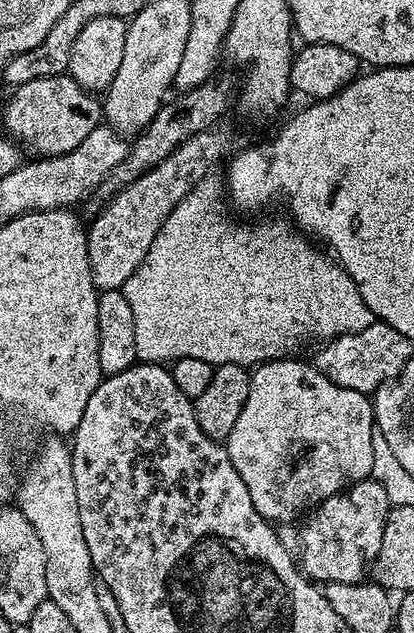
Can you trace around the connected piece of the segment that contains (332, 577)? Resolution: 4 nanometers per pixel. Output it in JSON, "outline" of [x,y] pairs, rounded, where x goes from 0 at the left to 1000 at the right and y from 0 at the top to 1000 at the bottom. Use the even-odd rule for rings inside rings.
{"outline":[[[901,757],[857,760],[853,766],[802,782],[778,793],[737,818],[739,831],[727,831],[725,897],[746,916],[761,921],[867,921],[886,910],[889,894],[918,870],[918,852],[928,852],[928,826],[944,807],[942,790],[918,763]]]}

